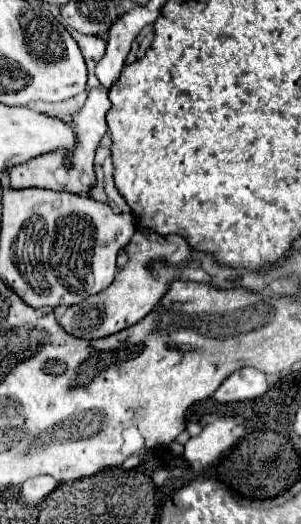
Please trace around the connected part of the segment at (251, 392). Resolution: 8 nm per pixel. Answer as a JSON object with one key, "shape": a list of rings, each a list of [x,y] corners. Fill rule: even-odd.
{"shape":[[[243,367],[221,383],[221,387],[215,391],[215,399],[219,403],[249,401],[261,397],[265,391],[267,391],[265,375],[253,367]]]}

